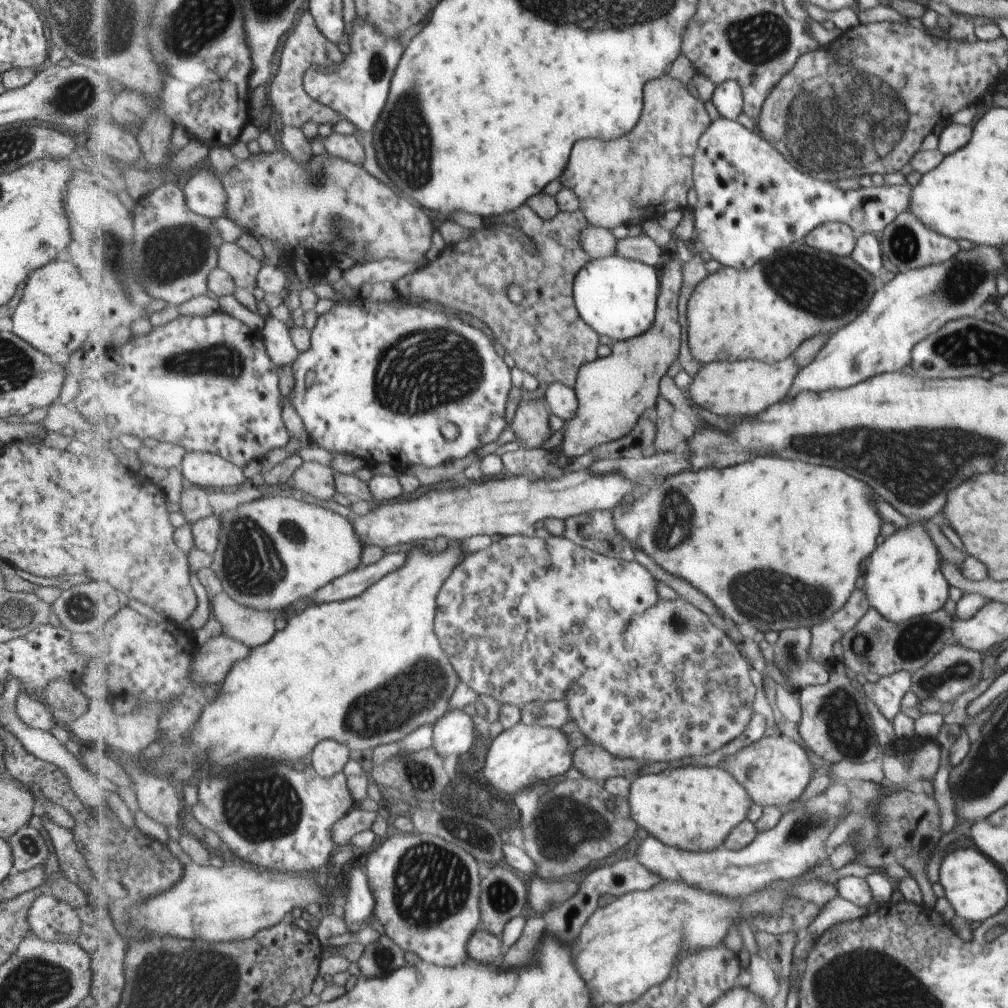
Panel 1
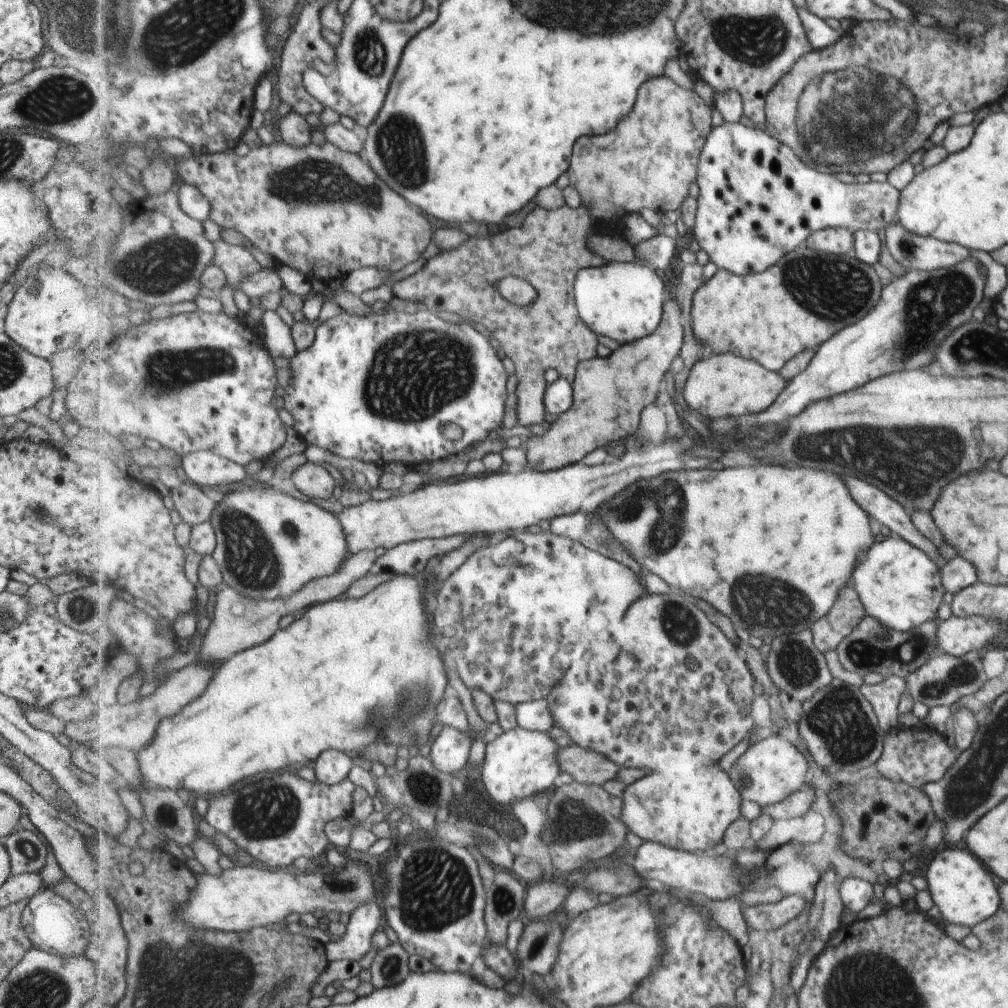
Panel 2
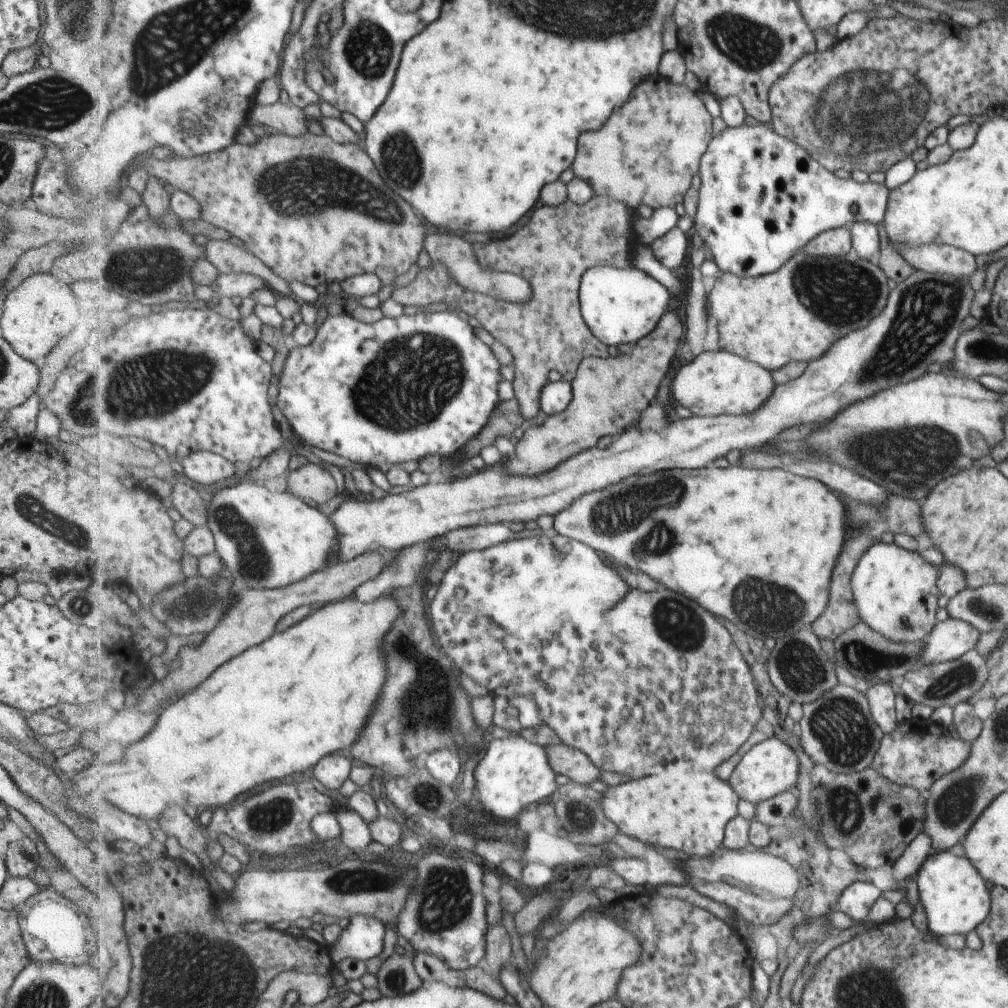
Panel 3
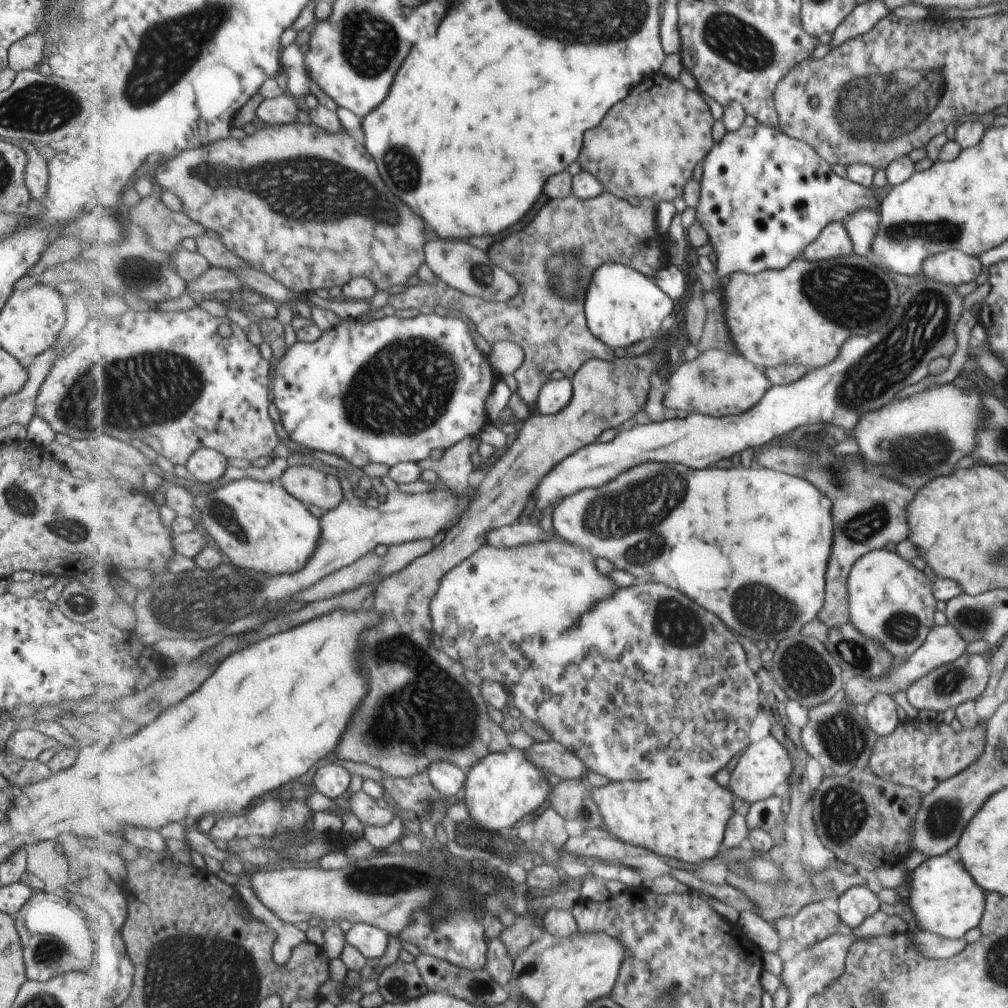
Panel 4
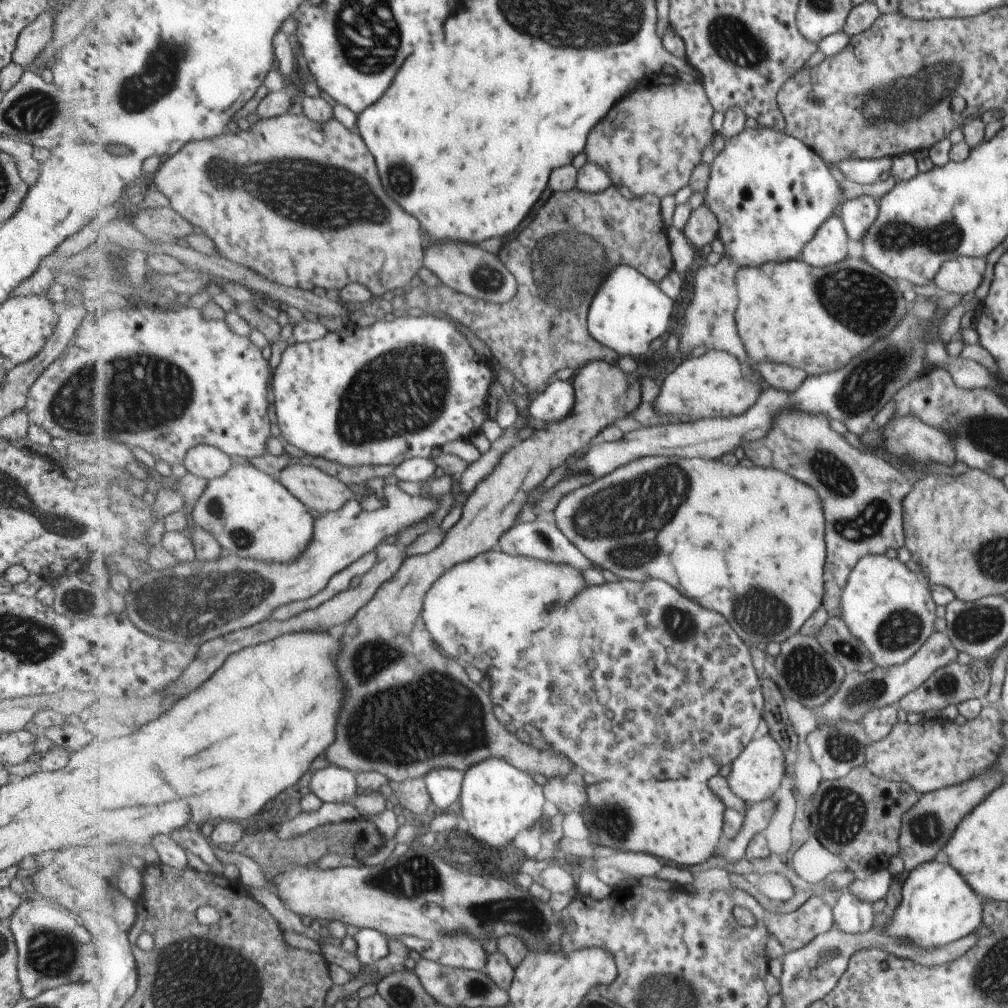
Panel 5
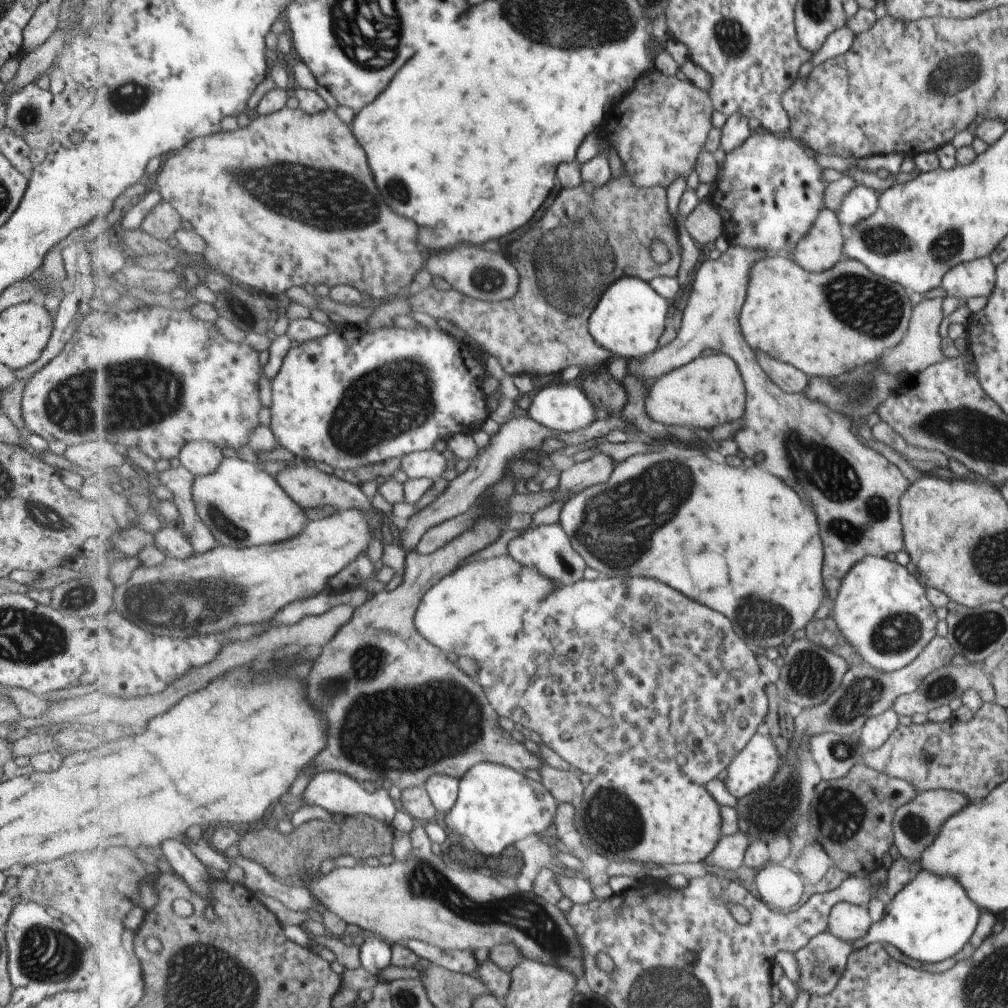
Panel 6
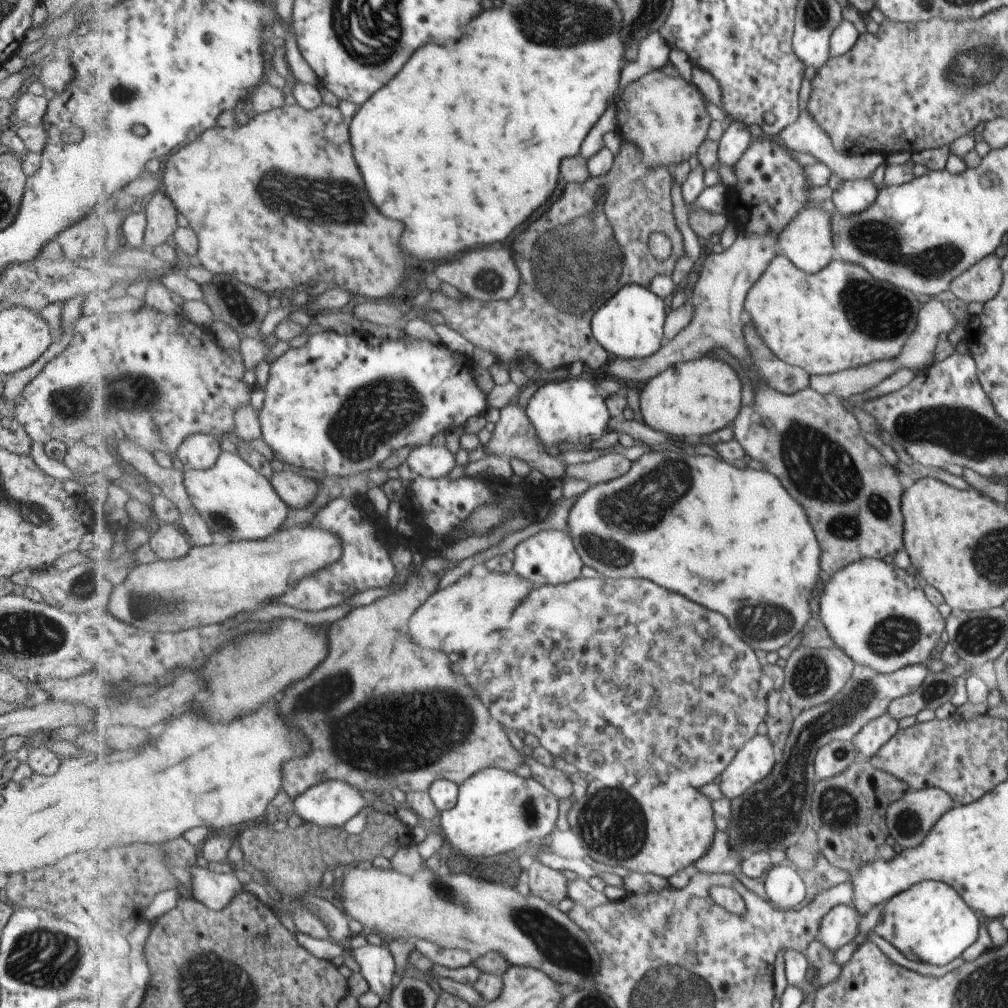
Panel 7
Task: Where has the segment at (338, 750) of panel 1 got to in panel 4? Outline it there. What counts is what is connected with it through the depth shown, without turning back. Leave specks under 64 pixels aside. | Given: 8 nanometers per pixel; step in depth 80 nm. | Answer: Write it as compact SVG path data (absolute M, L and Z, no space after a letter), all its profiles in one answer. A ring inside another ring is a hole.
M332 762L316 770L313 777L313 788L324 796L335 800L349 790L352 776L343 764Z

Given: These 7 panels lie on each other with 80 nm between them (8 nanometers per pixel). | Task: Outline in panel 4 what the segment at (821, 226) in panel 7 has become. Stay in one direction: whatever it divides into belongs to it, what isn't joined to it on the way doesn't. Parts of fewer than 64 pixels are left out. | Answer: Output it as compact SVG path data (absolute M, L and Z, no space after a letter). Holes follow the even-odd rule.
M831 223L823 228L813 243L808 244L801 256L810 261L820 261L847 256L851 251L846 228L841 223Z

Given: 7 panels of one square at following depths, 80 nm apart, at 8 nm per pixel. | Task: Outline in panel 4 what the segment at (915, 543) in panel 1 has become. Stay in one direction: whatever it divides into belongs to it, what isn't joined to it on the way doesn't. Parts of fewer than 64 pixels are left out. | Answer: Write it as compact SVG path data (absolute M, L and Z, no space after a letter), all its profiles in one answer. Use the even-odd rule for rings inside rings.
M886 548L866 552L853 564L846 580L848 592L848 620L864 637L881 645L895 660L911 654L926 639L927 630L933 626L935 596L931 596L931 578L911 566L895 550Z

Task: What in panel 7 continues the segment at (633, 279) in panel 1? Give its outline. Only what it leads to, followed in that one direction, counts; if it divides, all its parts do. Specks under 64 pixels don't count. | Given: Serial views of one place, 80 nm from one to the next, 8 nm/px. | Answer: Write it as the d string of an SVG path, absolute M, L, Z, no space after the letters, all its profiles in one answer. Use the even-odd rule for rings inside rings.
M628 284L617 290L615 296L595 313L592 318L592 331L599 344L602 344L612 357L646 359L663 346L667 314L665 299L657 296L651 287Z

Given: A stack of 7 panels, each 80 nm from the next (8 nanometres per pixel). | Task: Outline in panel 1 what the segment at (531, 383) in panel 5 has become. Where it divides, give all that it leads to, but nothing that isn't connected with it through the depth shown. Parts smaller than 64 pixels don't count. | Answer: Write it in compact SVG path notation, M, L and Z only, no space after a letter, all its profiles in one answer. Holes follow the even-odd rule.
M531 207L527 208L527 216L523 216L522 222L518 224L505 224L505 228L503 226L499 230L491 230L483 226L466 241L454 245L446 244L445 249L433 262L395 282L397 293L402 298L406 294L411 294L481 319L492 330L496 342L500 343L505 352L515 360L515 366L527 371L538 380L537 389L523 389L533 394L533 398L522 400L510 425L514 432L514 439L510 442L515 442L518 450L538 449L553 433L549 428L551 410L545 402L546 385L559 381L574 388L581 366L599 358L597 350L599 350L600 334L591 328L586 320L583 320L575 302L575 277L593 259L579 242L579 232L592 224L587 220L583 210L572 213L559 212L555 218L545 220L535 211L531 212L531 209ZM515 284L525 285L531 292L526 301L521 304L515 304L508 294L508 289Z

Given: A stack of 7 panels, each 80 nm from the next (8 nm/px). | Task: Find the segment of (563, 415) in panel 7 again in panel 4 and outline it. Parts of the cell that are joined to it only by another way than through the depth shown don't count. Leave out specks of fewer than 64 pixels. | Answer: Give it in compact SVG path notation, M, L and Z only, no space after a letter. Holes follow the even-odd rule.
M565 376L563 379L550 380L538 396L537 408L543 415L557 414L571 402L573 395L574 386L571 378Z

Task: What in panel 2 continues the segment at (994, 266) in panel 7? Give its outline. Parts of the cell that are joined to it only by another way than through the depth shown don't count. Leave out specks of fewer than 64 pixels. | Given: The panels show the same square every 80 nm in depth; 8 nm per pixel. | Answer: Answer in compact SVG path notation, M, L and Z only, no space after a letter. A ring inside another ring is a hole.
M897 222L887 224L884 231L885 246L904 271L949 268L970 257L965 247L909 232Z

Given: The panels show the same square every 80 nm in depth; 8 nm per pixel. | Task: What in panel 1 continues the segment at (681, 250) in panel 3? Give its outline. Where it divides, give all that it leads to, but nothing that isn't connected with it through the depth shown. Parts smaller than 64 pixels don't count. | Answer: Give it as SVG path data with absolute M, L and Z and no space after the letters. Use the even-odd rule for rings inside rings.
M645 233L617 239L616 254L620 257L646 262L654 267L662 266L669 256L665 247L659 248L653 240L649 240Z

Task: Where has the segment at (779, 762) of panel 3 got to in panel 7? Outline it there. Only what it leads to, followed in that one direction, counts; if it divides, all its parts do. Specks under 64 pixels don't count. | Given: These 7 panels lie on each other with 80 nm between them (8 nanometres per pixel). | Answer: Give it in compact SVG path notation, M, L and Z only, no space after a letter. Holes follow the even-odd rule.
M765 735L748 740L735 756L731 766L723 771L720 788L727 799L738 799L754 784L763 780L773 766L773 748Z

